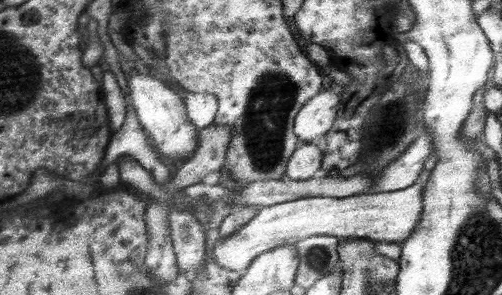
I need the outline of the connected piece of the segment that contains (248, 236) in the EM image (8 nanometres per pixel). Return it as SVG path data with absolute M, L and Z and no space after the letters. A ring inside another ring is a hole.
M413 183L408 188L394 192L363 193L346 198L308 197L260 207L258 213L247 224L218 241L211 256L221 268L242 273L259 254L279 245L297 243L311 236L358 237L373 242L395 242L401 245L415 229L421 217L424 187L424 183Z

